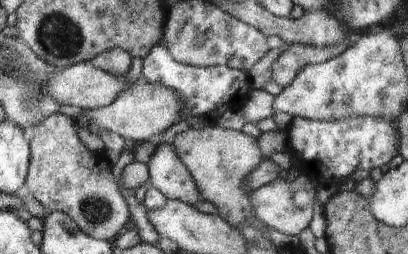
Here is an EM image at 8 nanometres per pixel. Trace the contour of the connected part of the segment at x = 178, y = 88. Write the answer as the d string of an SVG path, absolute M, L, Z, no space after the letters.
M164 43L155 44L143 58L141 79L150 84L164 85L177 92L185 102L186 116L207 116L216 114L220 116L223 112L238 112L243 110L249 101L252 84L249 82L247 72L233 69L227 66L217 67L195 67L182 64L172 58L171 52Z

